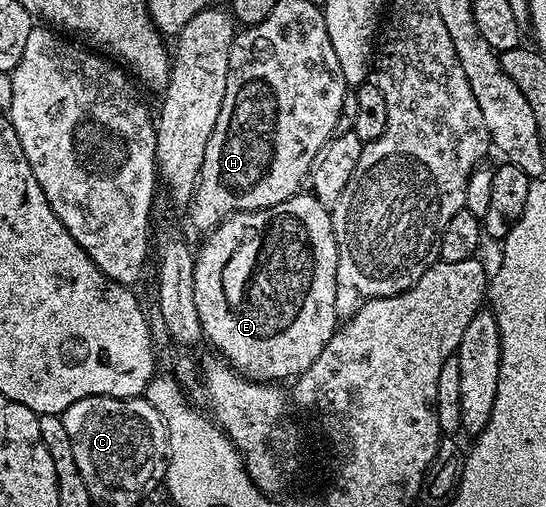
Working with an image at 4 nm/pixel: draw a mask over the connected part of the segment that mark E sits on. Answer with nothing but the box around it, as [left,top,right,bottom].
[194,193,338,381]

